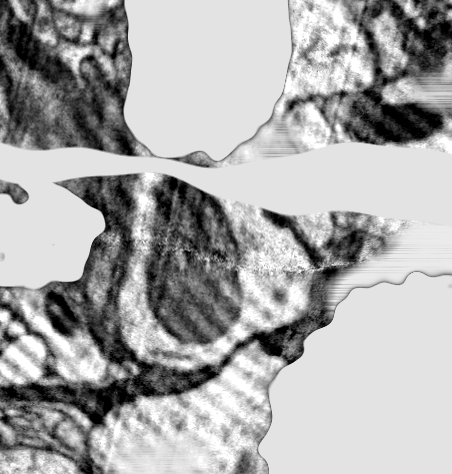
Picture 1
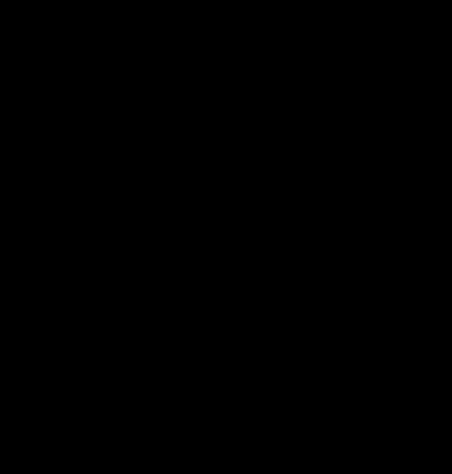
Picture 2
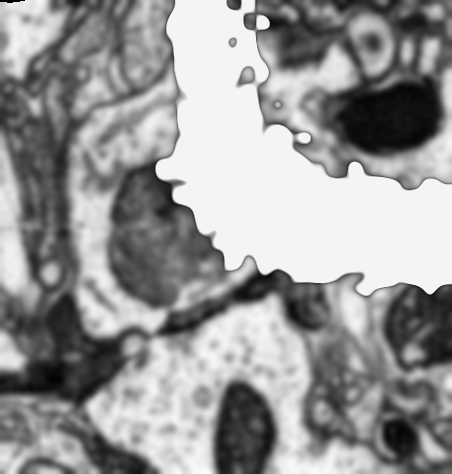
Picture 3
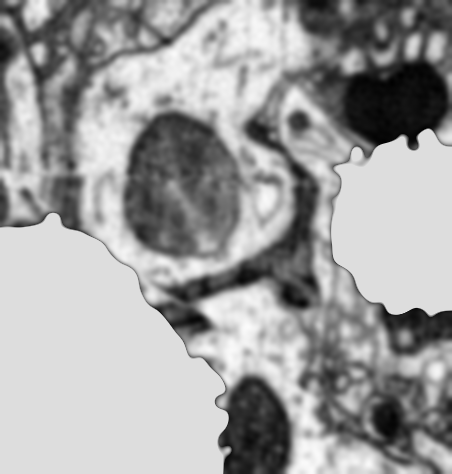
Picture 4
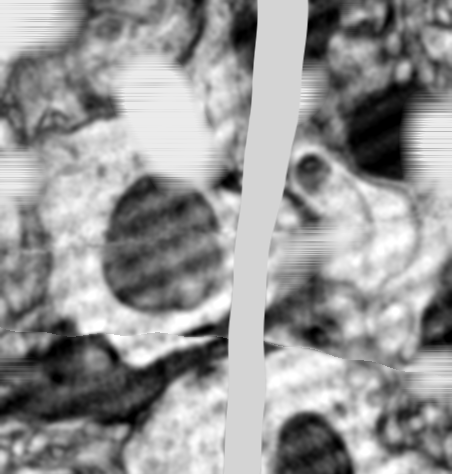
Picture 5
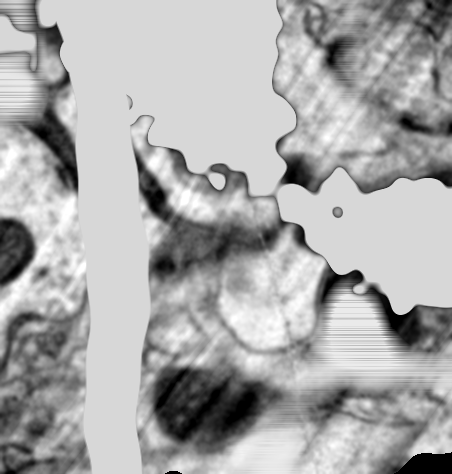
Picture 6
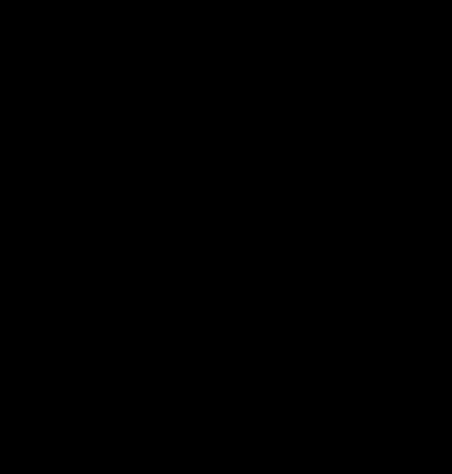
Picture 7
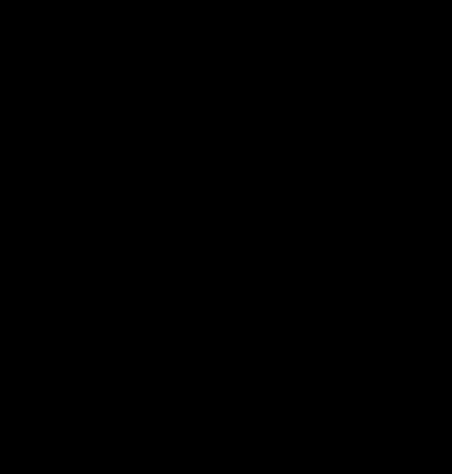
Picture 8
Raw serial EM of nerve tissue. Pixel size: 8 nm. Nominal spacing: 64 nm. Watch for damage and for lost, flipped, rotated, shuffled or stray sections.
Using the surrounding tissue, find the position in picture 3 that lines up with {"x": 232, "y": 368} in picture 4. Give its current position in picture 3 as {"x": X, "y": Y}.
{"x": 217, "y": 370}

